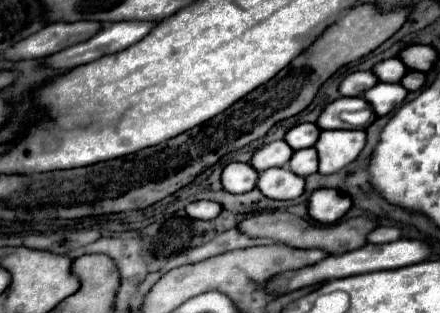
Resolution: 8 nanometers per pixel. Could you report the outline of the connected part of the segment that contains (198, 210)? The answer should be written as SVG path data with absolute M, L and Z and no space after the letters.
M199 200L199 202L193 202L185 208L187 216L193 220L213 220L219 216L221 210L223 208L217 202L209 202L209 200Z

